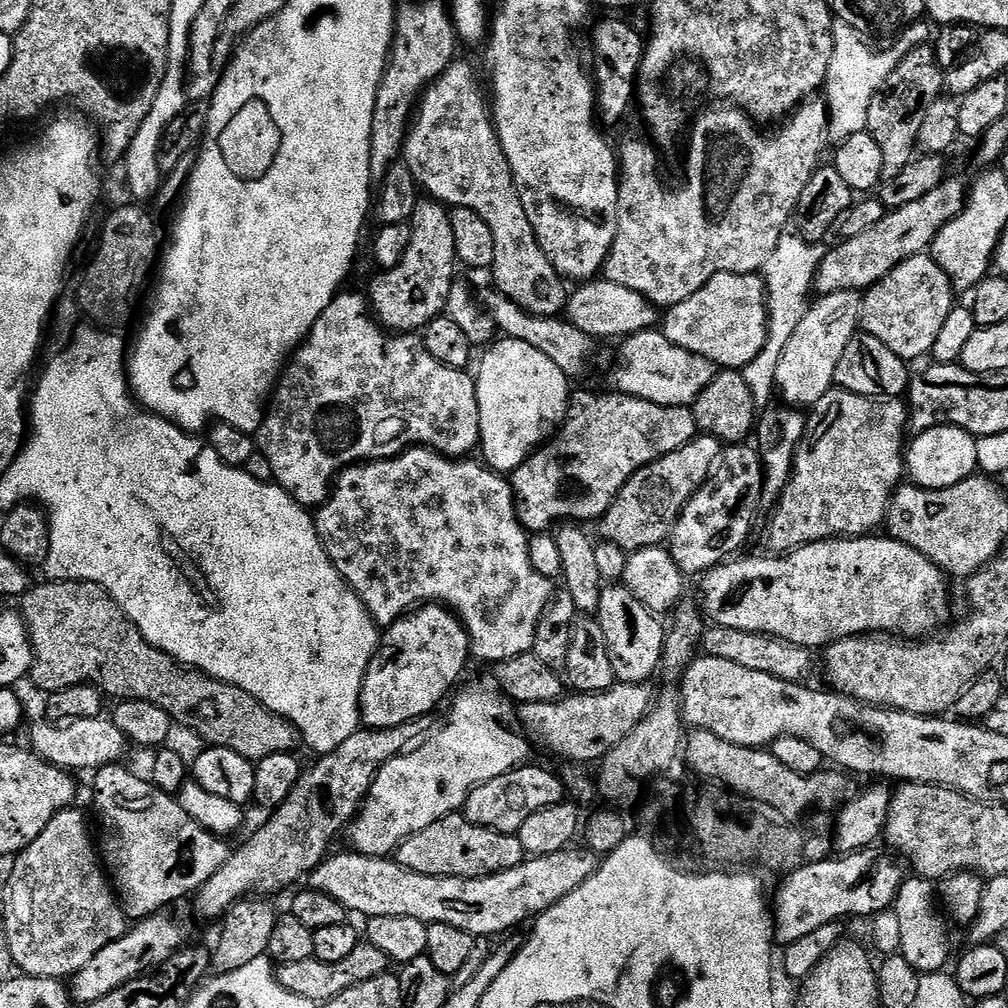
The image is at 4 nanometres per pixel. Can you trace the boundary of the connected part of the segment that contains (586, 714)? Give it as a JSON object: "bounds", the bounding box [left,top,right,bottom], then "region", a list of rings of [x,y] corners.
{"bounds":[518,683,654,766],"region":[[[615,683],[607,688],[605,692],[586,692],[583,694],[565,694],[554,702],[538,702],[537,704],[522,704],[518,708],[518,724],[526,733],[529,741],[541,744],[548,752],[553,752],[556,756],[568,760],[564,762],[575,762],[580,766],[588,766],[588,763],[599,762],[604,759],[604,755],[638,726],[642,718],[652,707],[654,692],[648,689],[647,683],[642,684],[622,684]]]}

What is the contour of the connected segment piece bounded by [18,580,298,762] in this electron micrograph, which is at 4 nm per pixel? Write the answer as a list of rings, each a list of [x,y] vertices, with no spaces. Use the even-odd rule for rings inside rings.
[[[54,580],[37,583],[19,601],[18,611],[24,617],[24,625],[28,627],[28,636],[32,639],[33,680],[44,694],[58,690],[66,690],[70,686],[92,684],[100,689],[105,697],[116,696],[117,701],[141,700],[150,702],[172,717],[177,725],[197,732],[205,741],[205,745],[214,748],[234,750],[234,754],[242,754],[242,758],[258,761],[270,758],[270,754],[292,752],[298,744],[296,727],[286,718],[274,714],[262,702],[258,702],[246,690],[198,672],[195,668],[181,666],[162,650],[150,646],[146,638],[126,618],[126,614],[110,598],[108,591],[101,584],[92,584],[89,580]]]

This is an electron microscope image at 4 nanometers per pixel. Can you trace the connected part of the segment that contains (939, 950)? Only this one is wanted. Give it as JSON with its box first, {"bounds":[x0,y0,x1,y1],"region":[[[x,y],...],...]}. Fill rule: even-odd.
{"bounds":[892,876,950,975],"region":[[[917,876],[905,879],[892,910],[898,914],[896,933],[899,953],[921,975],[941,973],[950,954],[950,938],[938,905],[935,885]]]}

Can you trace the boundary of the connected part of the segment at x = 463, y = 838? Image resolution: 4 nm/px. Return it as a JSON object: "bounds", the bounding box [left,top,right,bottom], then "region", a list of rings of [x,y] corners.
{"bounds":[394,814,526,880],"region":[[[453,814],[406,838],[396,849],[394,859],[406,870],[418,874],[473,880],[518,866],[526,859],[526,853],[519,835],[479,828],[470,823],[463,814]]]}

